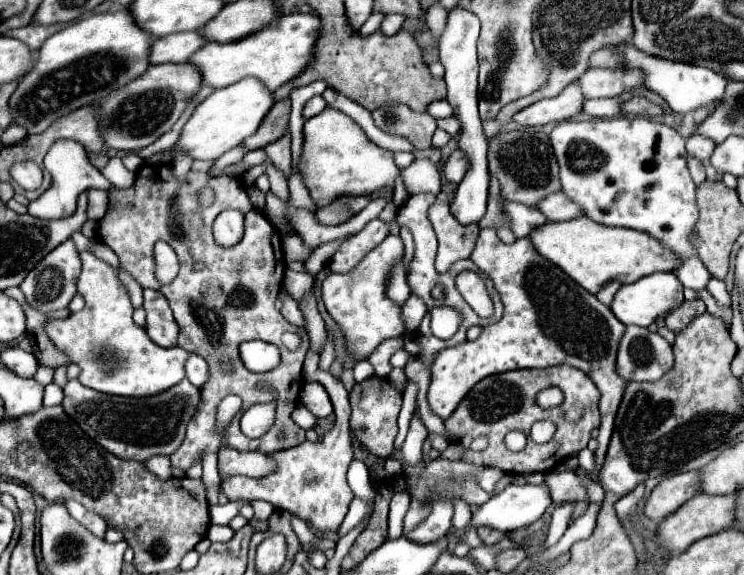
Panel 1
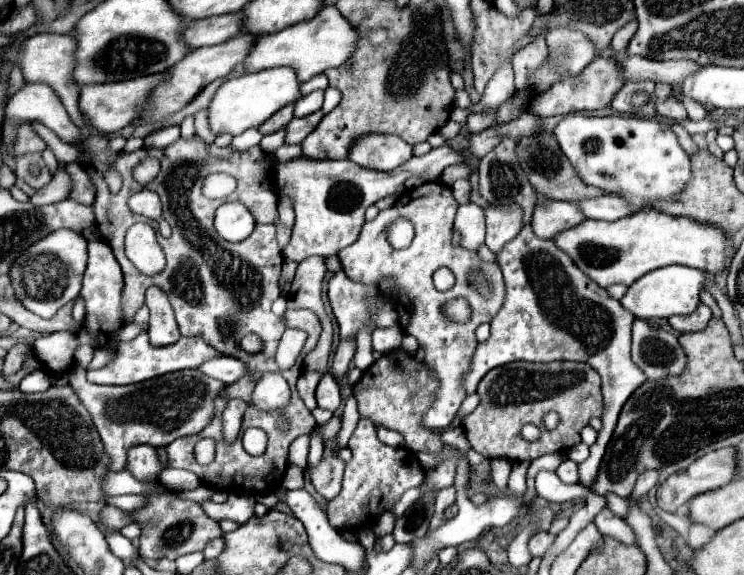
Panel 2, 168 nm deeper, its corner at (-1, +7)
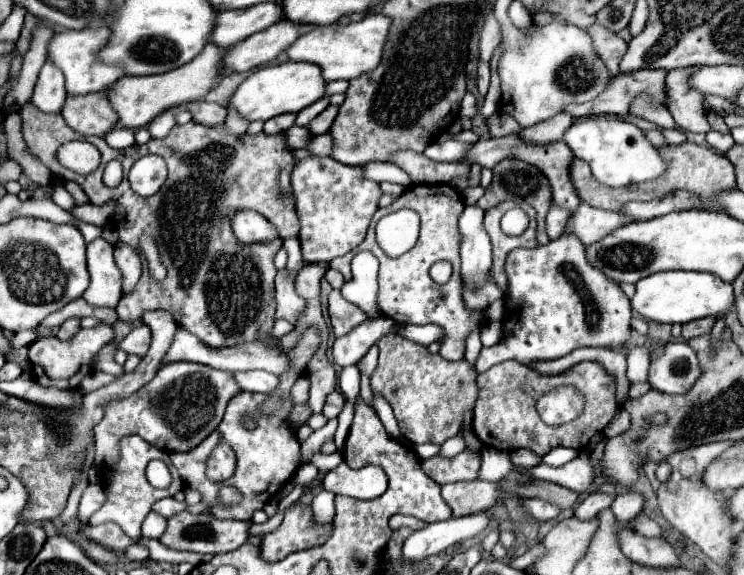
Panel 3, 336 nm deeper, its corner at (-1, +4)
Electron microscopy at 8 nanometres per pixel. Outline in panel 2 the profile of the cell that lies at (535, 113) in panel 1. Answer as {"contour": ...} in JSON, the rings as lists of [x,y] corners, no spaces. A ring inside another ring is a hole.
{"contour":[[[598,56],[596,60],[590,62],[576,78],[566,78],[558,84],[554,84],[550,90],[534,96],[528,104],[528,110],[540,118],[546,116],[560,116],[560,114],[570,114],[570,112],[582,112],[582,110],[600,110],[606,108],[612,100],[612,96],[622,88],[622,80],[618,76],[618,68],[614,66],[614,60]]]}

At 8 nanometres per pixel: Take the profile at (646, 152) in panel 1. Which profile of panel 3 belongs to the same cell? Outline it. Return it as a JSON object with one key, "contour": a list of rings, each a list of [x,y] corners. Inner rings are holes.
{"contour":[[[584,117],[584,119],[578,119],[566,131],[564,141],[568,143],[568,147],[574,151],[578,159],[584,159],[592,167],[592,175],[608,187],[622,187],[622,185],[656,179],[666,169],[666,163],[658,155],[658,149],[646,141],[646,137],[636,125],[626,121],[604,119],[604,117]]]}

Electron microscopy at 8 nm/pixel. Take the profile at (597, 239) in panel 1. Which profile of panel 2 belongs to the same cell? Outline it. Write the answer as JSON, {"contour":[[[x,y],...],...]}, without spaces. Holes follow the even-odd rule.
{"contour":[[[654,208],[624,216],[616,222],[584,220],[552,238],[552,242],[570,254],[574,264],[602,288],[618,282],[630,286],[642,274],[670,264],[684,264],[716,274],[726,268],[726,240],[728,236],[714,226],[696,224],[688,218],[674,218]]]}

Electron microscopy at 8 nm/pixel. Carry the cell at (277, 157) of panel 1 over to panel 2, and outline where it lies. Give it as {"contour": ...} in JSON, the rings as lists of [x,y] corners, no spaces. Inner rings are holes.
{"contour":[[[322,110],[306,116],[306,118],[292,118],[292,122],[286,126],[286,136],[284,136],[284,142],[286,144],[300,144],[316,126],[318,122],[322,120]]]}

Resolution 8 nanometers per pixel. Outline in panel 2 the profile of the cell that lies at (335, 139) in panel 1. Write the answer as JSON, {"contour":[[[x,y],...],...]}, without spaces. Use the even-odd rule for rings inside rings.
{"contour":[[[362,136],[350,148],[350,160],[362,168],[382,172],[392,171],[412,156],[412,146],[398,136]]]}

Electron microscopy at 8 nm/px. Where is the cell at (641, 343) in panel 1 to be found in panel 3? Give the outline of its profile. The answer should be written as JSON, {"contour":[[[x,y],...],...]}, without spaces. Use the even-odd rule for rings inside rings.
{"contour":[[[668,343],[662,357],[650,363],[648,381],[654,389],[670,395],[684,395],[700,377],[700,365],[688,343]]]}

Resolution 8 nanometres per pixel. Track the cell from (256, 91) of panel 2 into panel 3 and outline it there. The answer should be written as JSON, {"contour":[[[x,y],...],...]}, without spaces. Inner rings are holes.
{"contour":[[[286,61],[262,67],[254,71],[232,95],[230,105],[240,111],[242,117],[248,121],[268,121],[282,113],[298,113],[304,107],[312,105],[314,101],[322,99],[326,95],[328,81],[322,79],[322,69],[314,63],[302,63],[302,61]]]}

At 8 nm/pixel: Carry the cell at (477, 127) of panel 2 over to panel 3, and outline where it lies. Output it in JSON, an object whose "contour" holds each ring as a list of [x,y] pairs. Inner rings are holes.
{"contour":[[[494,113],[492,117],[486,119],[488,123],[488,131],[490,131],[490,137],[504,137],[504,135],[510,135],[510,133],[518,133],[522,131],[524,127],[520,123],[516,123],[510,115],[504,115],[504,113]]]}

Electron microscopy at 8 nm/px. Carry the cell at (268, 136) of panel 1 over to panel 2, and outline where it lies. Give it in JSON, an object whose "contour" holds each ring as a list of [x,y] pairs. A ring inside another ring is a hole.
{"contour":[[[286,104],[286,108],[280,108],[274,116],[270,116],[270,120],[266,120],[262,126],[258,126],[260,134],[272,134],[278,132],[282,128],[286,128],[286,124],[294,118],[294,104]]]}

